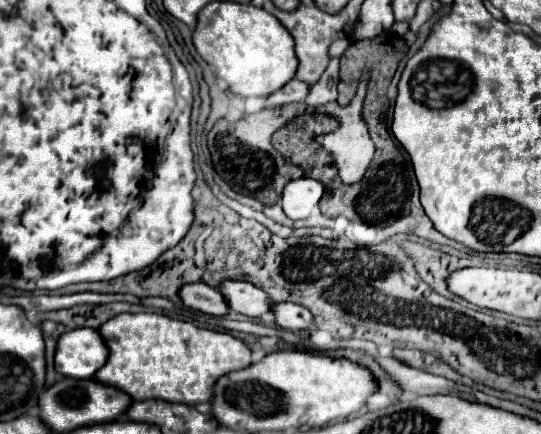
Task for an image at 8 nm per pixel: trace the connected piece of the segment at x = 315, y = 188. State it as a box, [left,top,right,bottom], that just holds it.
[281,178,323,220]

